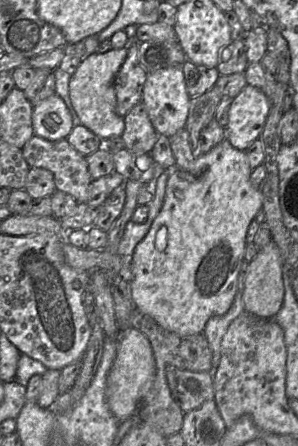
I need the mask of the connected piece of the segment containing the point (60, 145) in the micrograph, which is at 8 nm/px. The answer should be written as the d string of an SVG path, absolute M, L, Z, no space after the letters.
M33 137L22 148L22 154L31 168L52 172L56 191L71 195L77 203L85 203L92 181L87 161L66 139L50 141Z

